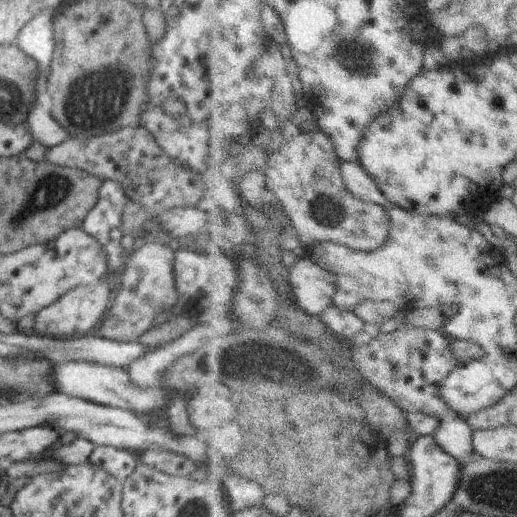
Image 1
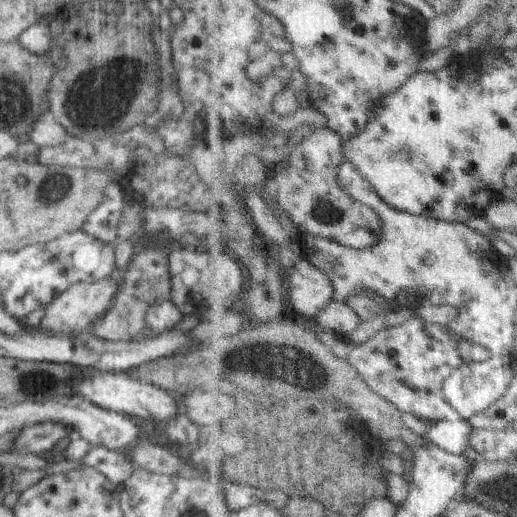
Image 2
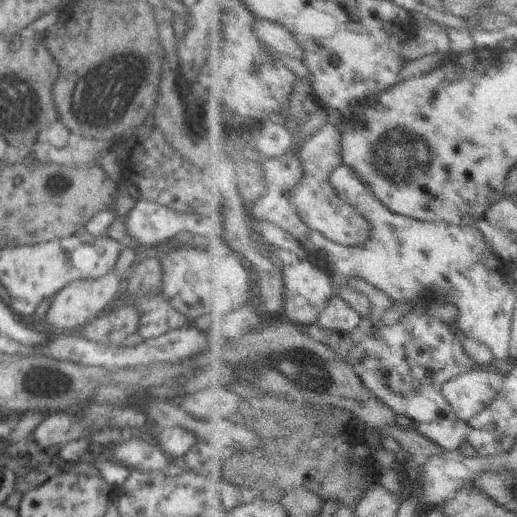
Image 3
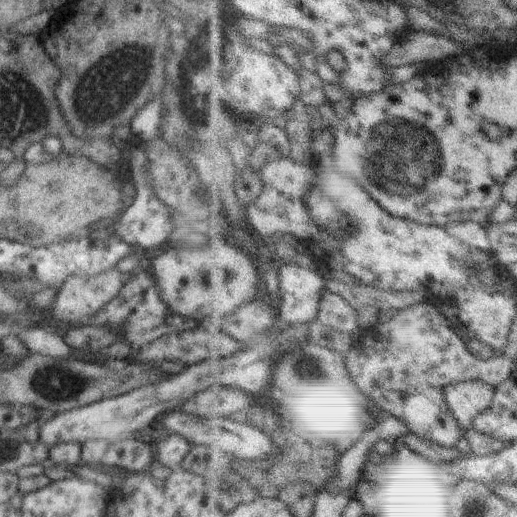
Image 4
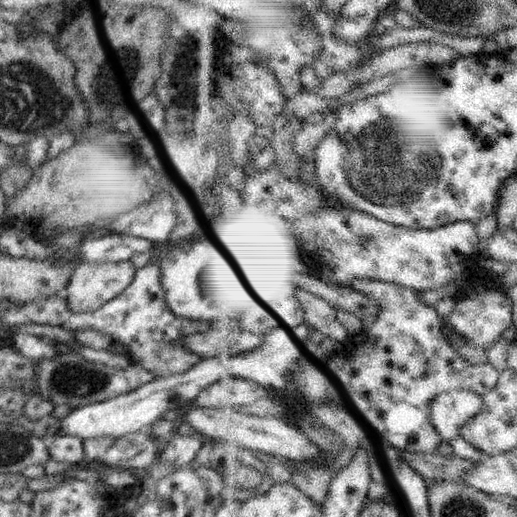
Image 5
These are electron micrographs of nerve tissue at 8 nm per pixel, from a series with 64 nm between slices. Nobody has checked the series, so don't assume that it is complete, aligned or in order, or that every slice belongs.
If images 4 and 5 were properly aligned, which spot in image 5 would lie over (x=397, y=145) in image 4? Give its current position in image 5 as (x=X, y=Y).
(x=389, y=150)

